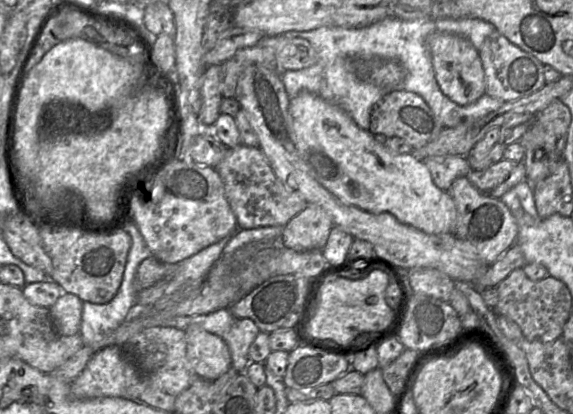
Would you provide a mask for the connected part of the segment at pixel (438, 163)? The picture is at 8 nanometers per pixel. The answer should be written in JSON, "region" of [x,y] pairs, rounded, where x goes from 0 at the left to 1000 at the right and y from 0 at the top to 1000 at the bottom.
{"region":[[[757,377],[738,389],[757,444],[773,461],[780,461],[796,430],[813,425],[824,411],[813,377]]]}

